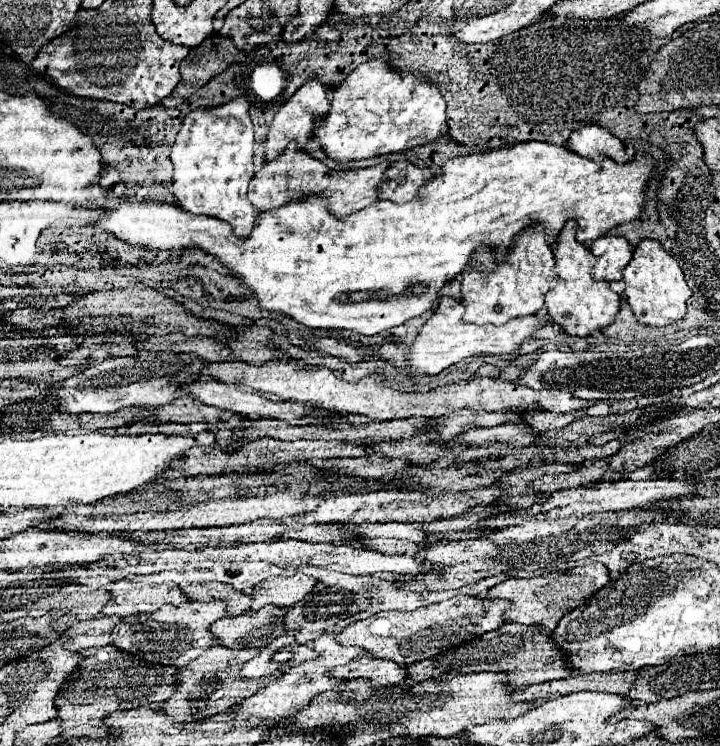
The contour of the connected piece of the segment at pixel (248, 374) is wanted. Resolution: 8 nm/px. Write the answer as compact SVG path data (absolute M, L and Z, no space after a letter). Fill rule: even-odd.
M218 361L208 363L202 371L202 375L210 375L224 383L236 383L236 385L248 385L252 389L276 395L282 401L296 401L306 403L312 407L318 407L318 401L324 405L326 411L338 411L338 415L366 415L370 419L400 419L400 417L442 417L450 415L454 411L460 411L464 407L470 407L472 411L502 411L502 409L544 409L554 413L570 413L588 409L592 401L576 399L568 391L534 391L530 387L522 387L520 383L502 381L500 377L476 377L472 381L452 383L446 387L436 387L428 393L418 391L398 391L386 385L386 381L380 379L380 373L368 375L366 379L360 379L356 383L338 379L330 369L326 367L314 367L314 369L302 369L296 361L278 361L278 363L264 363L260 367L244 363L244 361Z

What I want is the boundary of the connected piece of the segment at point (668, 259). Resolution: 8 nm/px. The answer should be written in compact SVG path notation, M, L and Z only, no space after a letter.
M642 239L634 247L634 259L626 265L622 273L626 283L624 295L628 297L628 305L640 323L664 327L684 317L686 301L692 295L692 291L686 285L678 261L668 251L664 251L664 247L656 239Z

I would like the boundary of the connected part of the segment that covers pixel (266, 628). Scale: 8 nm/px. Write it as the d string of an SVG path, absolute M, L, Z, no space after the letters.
M266 605L260 611L246 611L238 617L218 619L210 625L210 631L216 637L216 643L230 649L264 647L266 641L284 635L282 615L286 615L284 607Z

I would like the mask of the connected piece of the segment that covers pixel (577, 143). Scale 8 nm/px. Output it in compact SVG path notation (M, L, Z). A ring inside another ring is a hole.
M590 123L584 125L582 129L576 129L566 141L566 147L582 157L590 157L596 161L600 161L602 157L610 157L618 163L628 159L624 151L624 143L598 123Z

